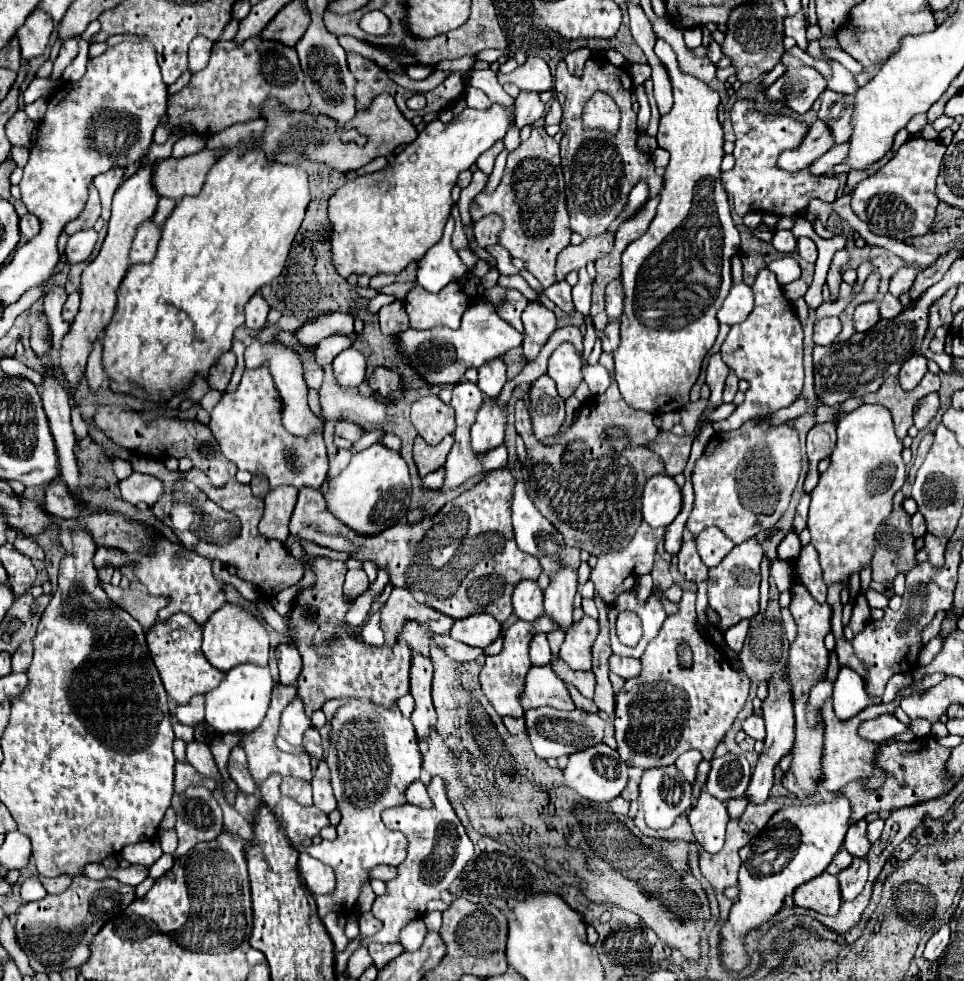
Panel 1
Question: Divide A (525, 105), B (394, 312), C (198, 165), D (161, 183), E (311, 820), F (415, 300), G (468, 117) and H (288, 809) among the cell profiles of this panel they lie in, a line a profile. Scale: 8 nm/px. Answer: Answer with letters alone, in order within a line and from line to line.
A
B
C D
E H
F
G

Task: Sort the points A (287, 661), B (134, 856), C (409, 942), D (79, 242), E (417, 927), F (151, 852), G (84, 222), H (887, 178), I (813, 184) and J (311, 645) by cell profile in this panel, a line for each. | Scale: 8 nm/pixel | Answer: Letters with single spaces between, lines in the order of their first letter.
A
B F
C E
D
G
H
I
J

